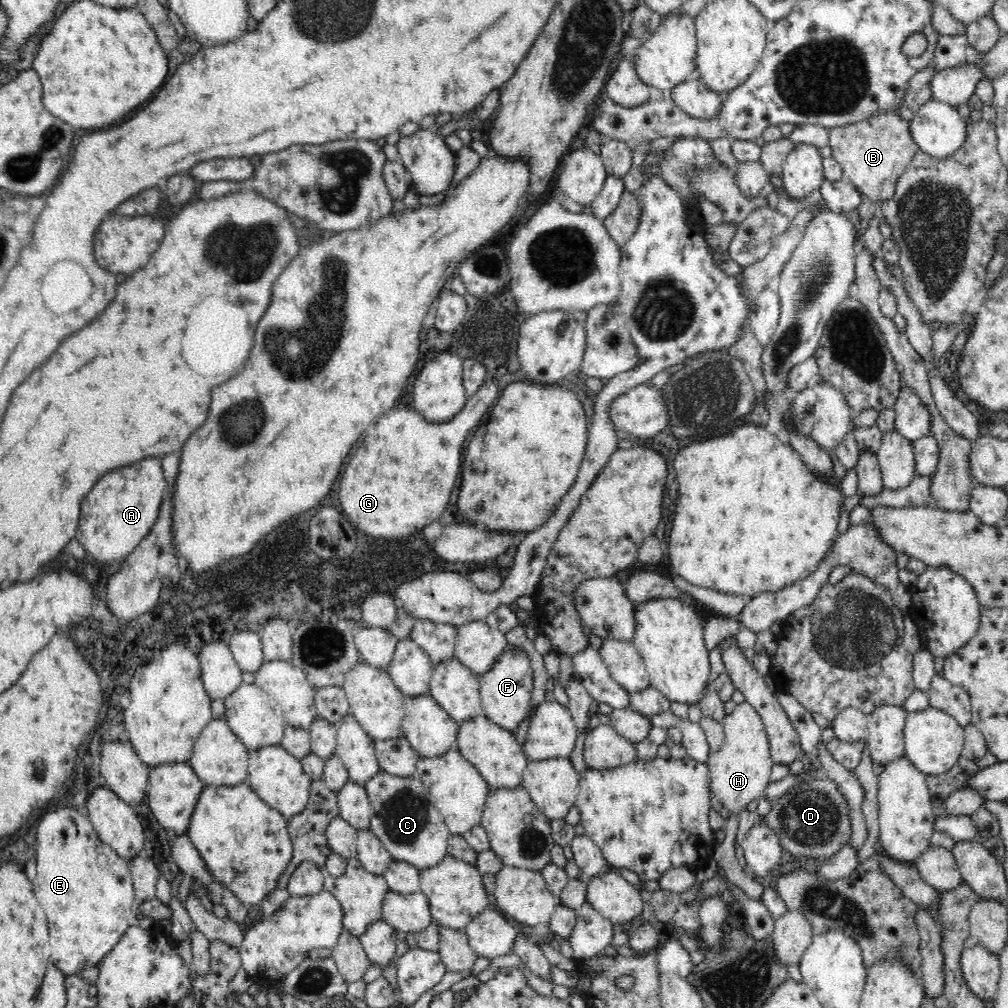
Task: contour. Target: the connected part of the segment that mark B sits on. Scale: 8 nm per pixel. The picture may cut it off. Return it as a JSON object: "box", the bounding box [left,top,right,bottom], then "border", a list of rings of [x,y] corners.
{"box":[828,112,919,206],"border":[[[882,112],[870,117],[863,122],[828,130],[828,145],[831,147],[832,156],[842,167],[843,179],[848,180],[862,196],[879,206],[894,196],[898,178],[904,174],[906,166],[912,162],[919,148],[908,132],[910,122],[907,115]]]}

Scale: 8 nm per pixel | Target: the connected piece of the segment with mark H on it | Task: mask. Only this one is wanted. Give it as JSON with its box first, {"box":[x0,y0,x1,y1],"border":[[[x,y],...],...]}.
{"box":[707,700,775,815],"border":[[[746,700],[737,704],[732,713],[723,720],[725,740],[718,751],[714,751],[707,760],[709,768],[711,794],[718,798],[718,808],[724,813],[736,815],[753,800],[763,796],[764,789],[770,784],[770,774],[775,765],[767,734],[753,706]]]}

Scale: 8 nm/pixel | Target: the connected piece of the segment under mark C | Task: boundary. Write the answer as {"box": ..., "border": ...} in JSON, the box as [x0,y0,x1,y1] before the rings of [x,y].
{"box":[364,770,452,871],"border":[[[382,770],[364,785],[374,810],[369,830],[382,842],[393,860],[408,863],[419,871],[438,866],[447,856],[447,842],[452,834],[442,822],[428,787],[416,775],[399,777]]]}

